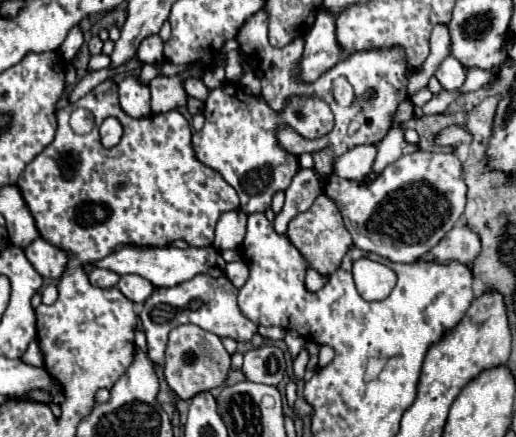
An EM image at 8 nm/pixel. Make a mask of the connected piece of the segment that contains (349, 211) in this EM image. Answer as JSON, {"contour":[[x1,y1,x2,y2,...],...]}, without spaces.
{"contour":[[412,152,396,162,388,164,374,180,350,182,348,178,338,178,332,174,328,178,328,190,324,182,324,192,340,206,344,224,354,238,354,246,376,252,392,262,416,262,426,256,460,220,466,206,466,184,462,178,462,162,456,154,446,152]]}

